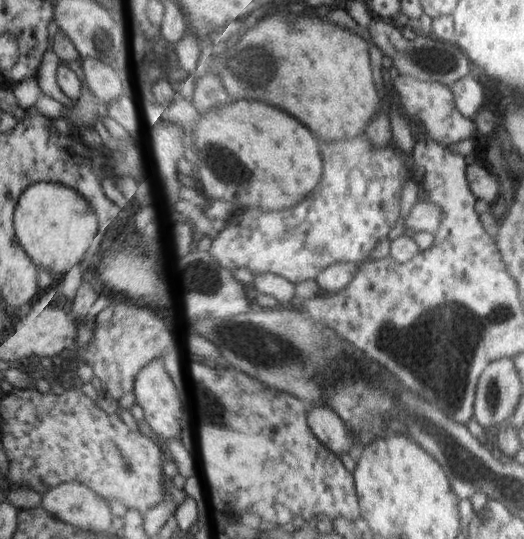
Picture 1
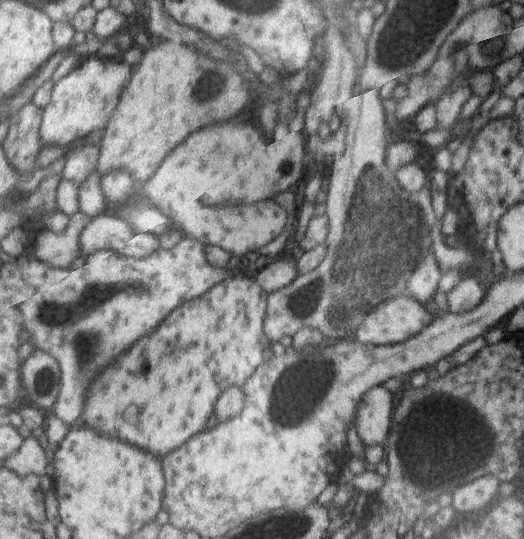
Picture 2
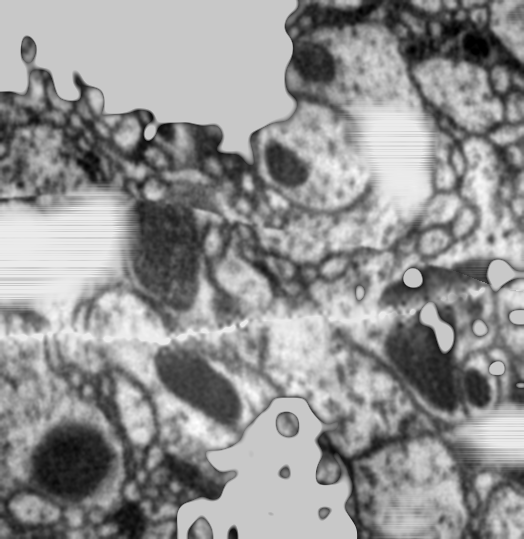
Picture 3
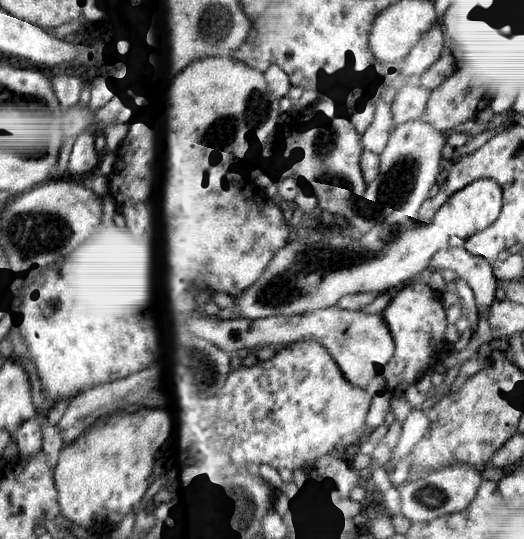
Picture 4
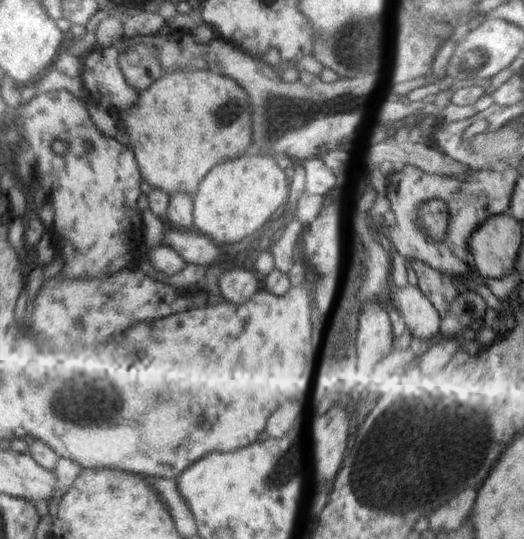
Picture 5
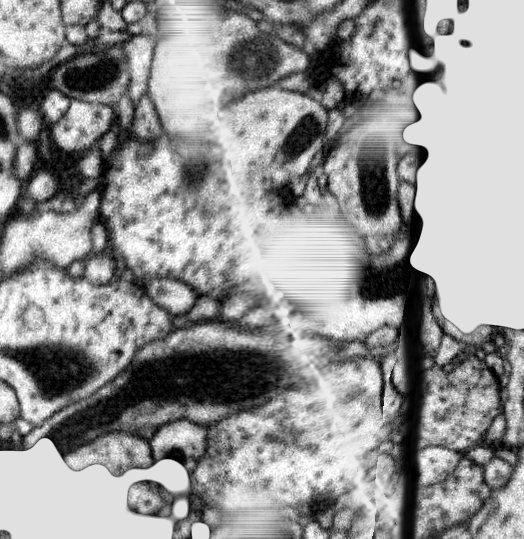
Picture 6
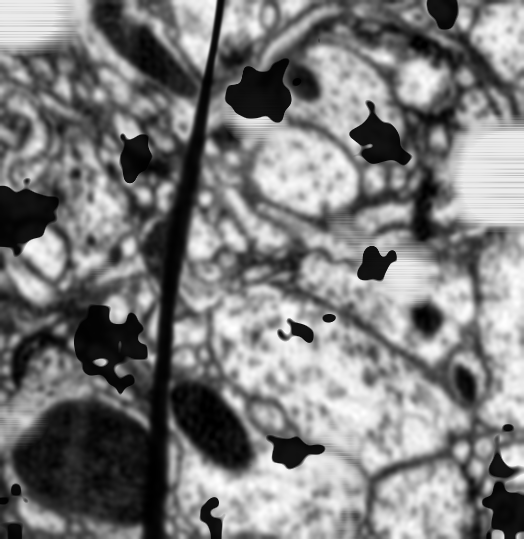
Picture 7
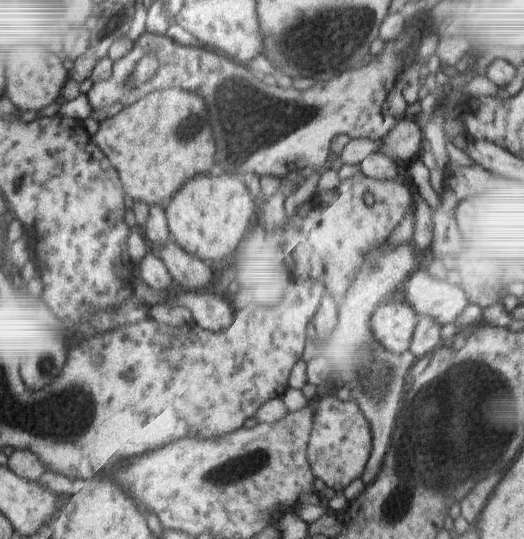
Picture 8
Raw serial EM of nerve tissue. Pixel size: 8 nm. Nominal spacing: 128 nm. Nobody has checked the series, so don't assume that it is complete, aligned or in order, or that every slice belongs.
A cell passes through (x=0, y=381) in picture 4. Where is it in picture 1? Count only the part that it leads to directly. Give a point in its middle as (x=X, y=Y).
(x=497, y=393)

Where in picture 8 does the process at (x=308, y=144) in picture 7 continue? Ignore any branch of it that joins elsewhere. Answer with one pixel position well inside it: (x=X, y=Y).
(x=209, y=218)

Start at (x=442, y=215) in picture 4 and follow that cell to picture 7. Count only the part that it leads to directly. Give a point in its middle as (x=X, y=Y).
(x=41, y=247)

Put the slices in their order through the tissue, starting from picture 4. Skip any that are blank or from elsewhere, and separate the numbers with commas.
4, 6, 1, 3, 2, 7, 5, 8

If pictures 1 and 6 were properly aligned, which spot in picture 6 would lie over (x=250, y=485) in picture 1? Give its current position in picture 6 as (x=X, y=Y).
(x=292, y=491)

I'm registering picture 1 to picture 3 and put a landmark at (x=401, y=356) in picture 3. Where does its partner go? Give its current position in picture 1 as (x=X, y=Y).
(x=415, y=363)

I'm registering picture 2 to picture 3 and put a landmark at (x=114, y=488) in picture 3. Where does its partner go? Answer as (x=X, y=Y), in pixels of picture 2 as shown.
(x=403, y=474)

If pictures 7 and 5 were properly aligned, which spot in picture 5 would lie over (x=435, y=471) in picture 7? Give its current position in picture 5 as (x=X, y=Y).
(x=95, y=475)

